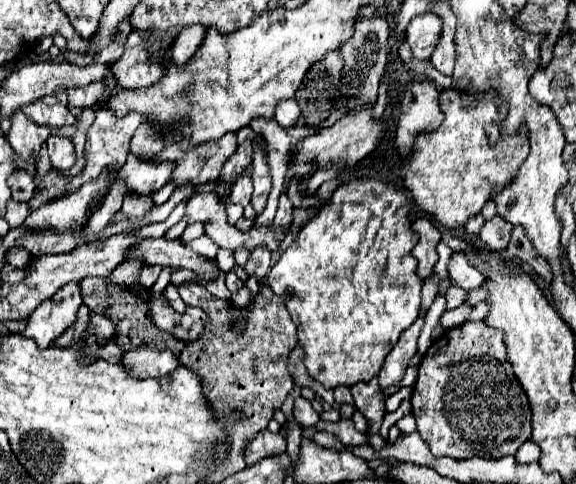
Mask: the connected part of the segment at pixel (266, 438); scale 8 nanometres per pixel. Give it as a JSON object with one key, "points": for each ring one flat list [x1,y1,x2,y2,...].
{"points":[[264,429,256,433,256,437,246,445,246,465,254,465,256,461,270,457,270,455,280,455,286,451,286,439,282,433,272,433,270,429]]}

